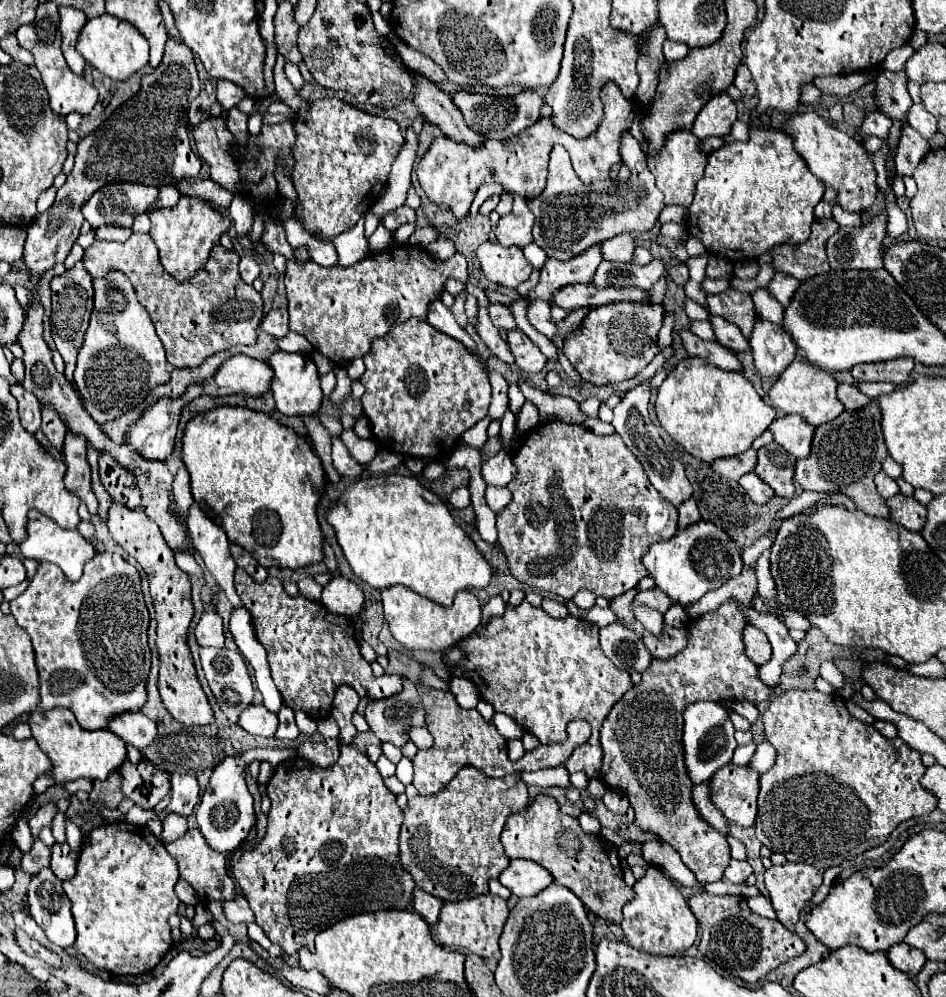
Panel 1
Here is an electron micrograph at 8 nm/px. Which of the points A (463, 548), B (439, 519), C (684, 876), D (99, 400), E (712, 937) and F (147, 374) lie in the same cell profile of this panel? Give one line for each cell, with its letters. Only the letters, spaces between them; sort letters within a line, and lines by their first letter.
A B
C
D F
E

